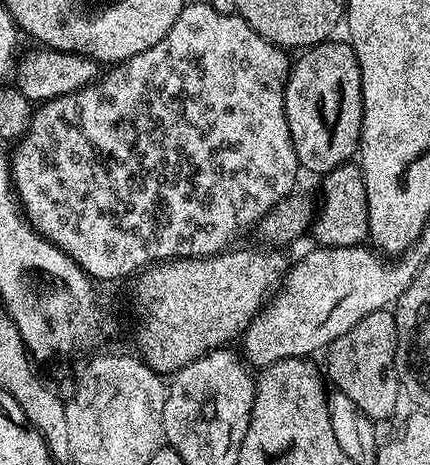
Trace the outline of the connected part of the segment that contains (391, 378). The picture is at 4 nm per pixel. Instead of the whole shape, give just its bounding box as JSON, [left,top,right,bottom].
[328,310,403,421]

